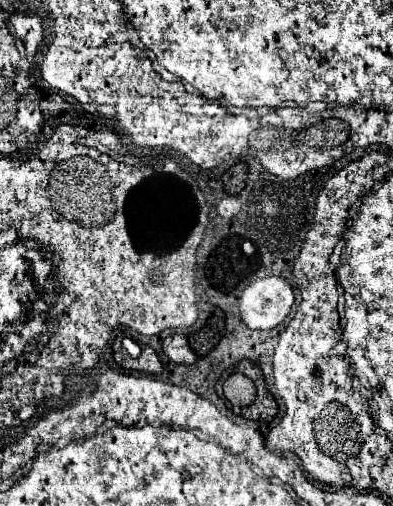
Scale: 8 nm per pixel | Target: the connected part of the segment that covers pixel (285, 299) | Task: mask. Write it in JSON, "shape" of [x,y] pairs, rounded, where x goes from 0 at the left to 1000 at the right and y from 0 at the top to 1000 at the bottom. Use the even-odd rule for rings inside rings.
{"shape":[[[720,547],[654,551],[613,579],[613,634],[649,654],[695,650],[735,623],[746,595],[746,571]]]}

